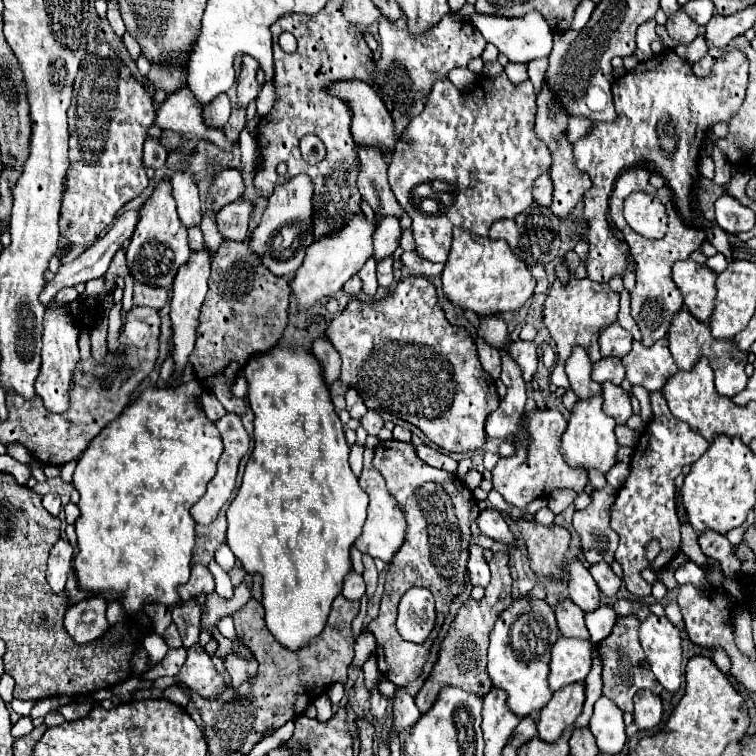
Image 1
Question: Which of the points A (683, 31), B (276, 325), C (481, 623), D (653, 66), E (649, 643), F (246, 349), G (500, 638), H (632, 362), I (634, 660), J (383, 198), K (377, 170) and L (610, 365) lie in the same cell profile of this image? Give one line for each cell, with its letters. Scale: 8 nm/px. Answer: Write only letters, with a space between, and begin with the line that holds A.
A
B F
C
D
E
G
H
I
J K
L

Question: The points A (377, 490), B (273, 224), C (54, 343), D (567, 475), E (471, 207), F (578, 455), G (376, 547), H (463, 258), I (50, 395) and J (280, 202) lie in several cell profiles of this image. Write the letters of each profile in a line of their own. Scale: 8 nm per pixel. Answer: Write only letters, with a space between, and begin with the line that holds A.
A G
B J
C I
D
E
F
H

